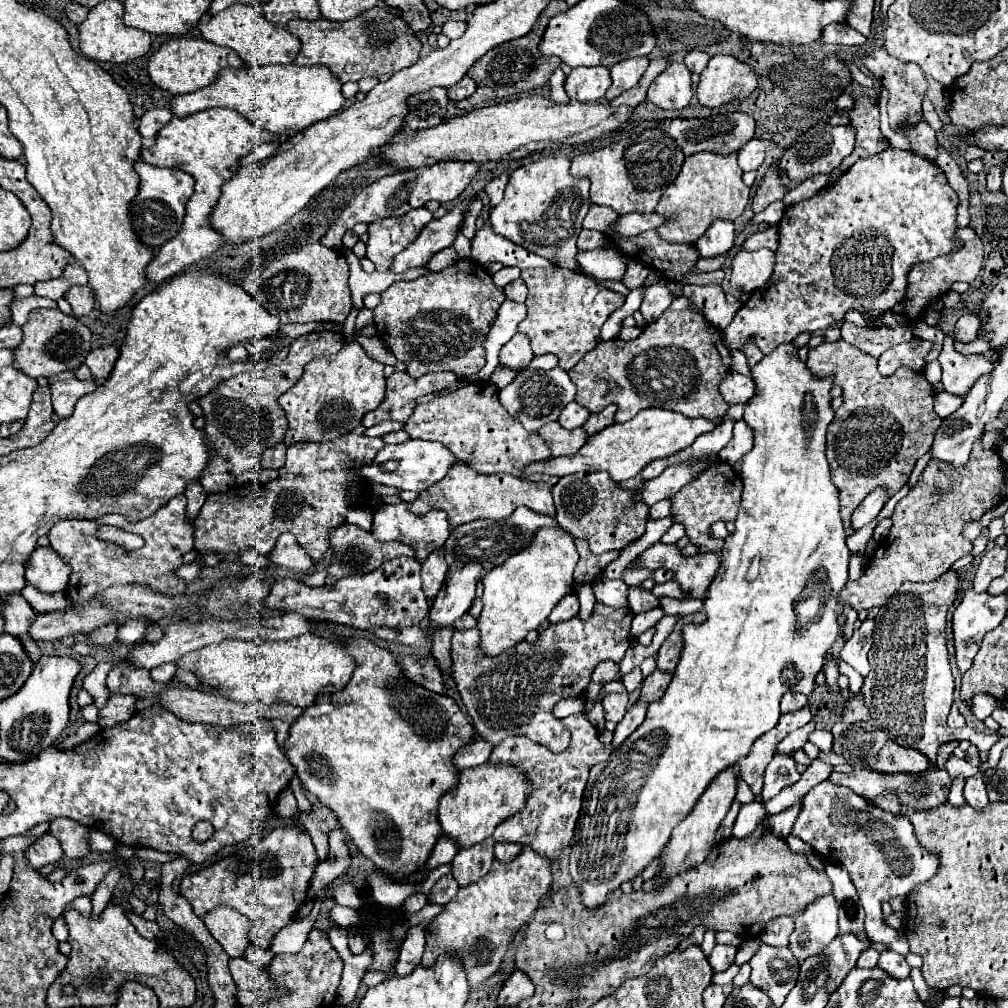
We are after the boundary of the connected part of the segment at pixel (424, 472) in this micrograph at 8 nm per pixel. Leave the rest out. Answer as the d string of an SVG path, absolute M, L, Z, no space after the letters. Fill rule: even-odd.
M407 440L397 446L383 446L383 450L379 450L379 454L375 456L373 464L363 468L363 476L367 476L371 482L395 486L399 490L423 492L431 488L435 482L439 482L441 478L445 478L453 462L455 462L455 456L439 442Z

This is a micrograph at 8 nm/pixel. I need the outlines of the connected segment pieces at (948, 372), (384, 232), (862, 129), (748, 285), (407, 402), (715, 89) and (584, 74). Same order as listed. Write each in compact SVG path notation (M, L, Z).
M945 336L943 352L939 354L937 360L943 368L943 380L941 380L943 388L955 396L965 396L971 390L971 386L983 374L993 372L993 368L997 364L993 358L987 358L985 354L963 356L963 354L955 352L951 336Z
M415 208L405 216L383 218L369 226L367 258L379 272L387 272L391 258L407 248L419 232L431 222L433 214L427 208Z
M859 96L853 100L853 108L847 110L835 110L831 112L831 116L835 114L845 114L849 116L851 124L857 130L857 146L853 150L851 156L847 156L841 164L839 170L847 170L851 168L851 164L855 164L859 158L867 158L877 154L879 150L885 150L885 140L883 134L879 130L879 102L873 96Z
M761 248L755 252L737 252L733 258L731 288L739 292L753 292L767 284L773 274L775 252Z
M395 372L387 378L383 404L377 410L367 412L367 416L363 418L363 426L369 428L383 420L407 422L407 418L417 406L417 398L439 392L455 382L459 382L455 372L429 372L421 378L413 378L407 372Z
M713 56L701 72L697 84L697 100L703 106L715 108L733 100L747 98L757 88L755 72L733 56Z
M603 66L593 68L573 68L565 80L565 92L571 100L579 102L597 102L605 96L611 86L609 70Z

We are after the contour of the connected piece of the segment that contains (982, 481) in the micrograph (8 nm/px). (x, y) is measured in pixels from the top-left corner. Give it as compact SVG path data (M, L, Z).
M981 440L975 442L971 458L967 466L963 468L953 470L953 468L935 468L935 464L927 464L915 488L911 488L909 494L897 502L893 516L891 516L893 526L889 530L889 536L879 542L873 558L865 566L863 576L855 582L849 580L845 584L845 590L839 602L849 604L855 610L879 608L899 590L903 582L933 582L941 574L945 574L955 560L959 560L961 556L967 556L971 550L971 542L967 542L961 536L961 528L965 522L981 518L985 510L989 510L991 506L995 506L999 500L1005 498L1005 476L1001 474L1001 468L1003 468L1003 460L999 458L997 450L983 450Z

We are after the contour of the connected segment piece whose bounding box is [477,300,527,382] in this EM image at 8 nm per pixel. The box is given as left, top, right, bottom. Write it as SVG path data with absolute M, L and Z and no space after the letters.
M505 300L501 304L501 308L497 310L495 324L491 326L491 330L489 330L485 342L483 342L486 364L477 374L480 381L489 381L495 366L499 364L499 350L501 350L501 346L517 332L517 324L525 316L527 316L527 306L525 304L519 304L519 302L513 302L513 300Z

